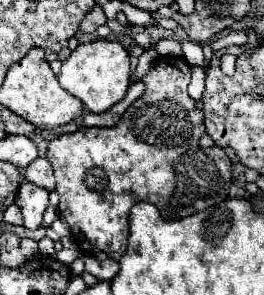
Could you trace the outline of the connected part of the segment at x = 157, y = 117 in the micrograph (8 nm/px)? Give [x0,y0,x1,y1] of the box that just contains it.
[48,57,230,259]

